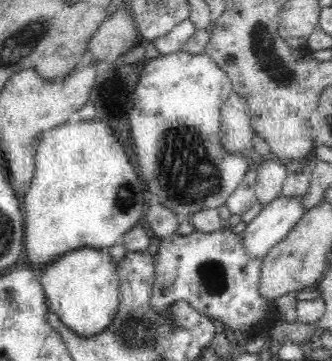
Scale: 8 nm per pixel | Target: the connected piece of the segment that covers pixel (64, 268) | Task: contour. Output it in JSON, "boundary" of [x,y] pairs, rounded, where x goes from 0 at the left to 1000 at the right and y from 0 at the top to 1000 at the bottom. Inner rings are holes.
{"boundary":[[[244,687],[202,701],[123,759],[123,789],[148,839],[148,856],[184,898],[241,939],[271,939],[322,911],[358,859],[361,770],[352,729],[325,693]]]}

